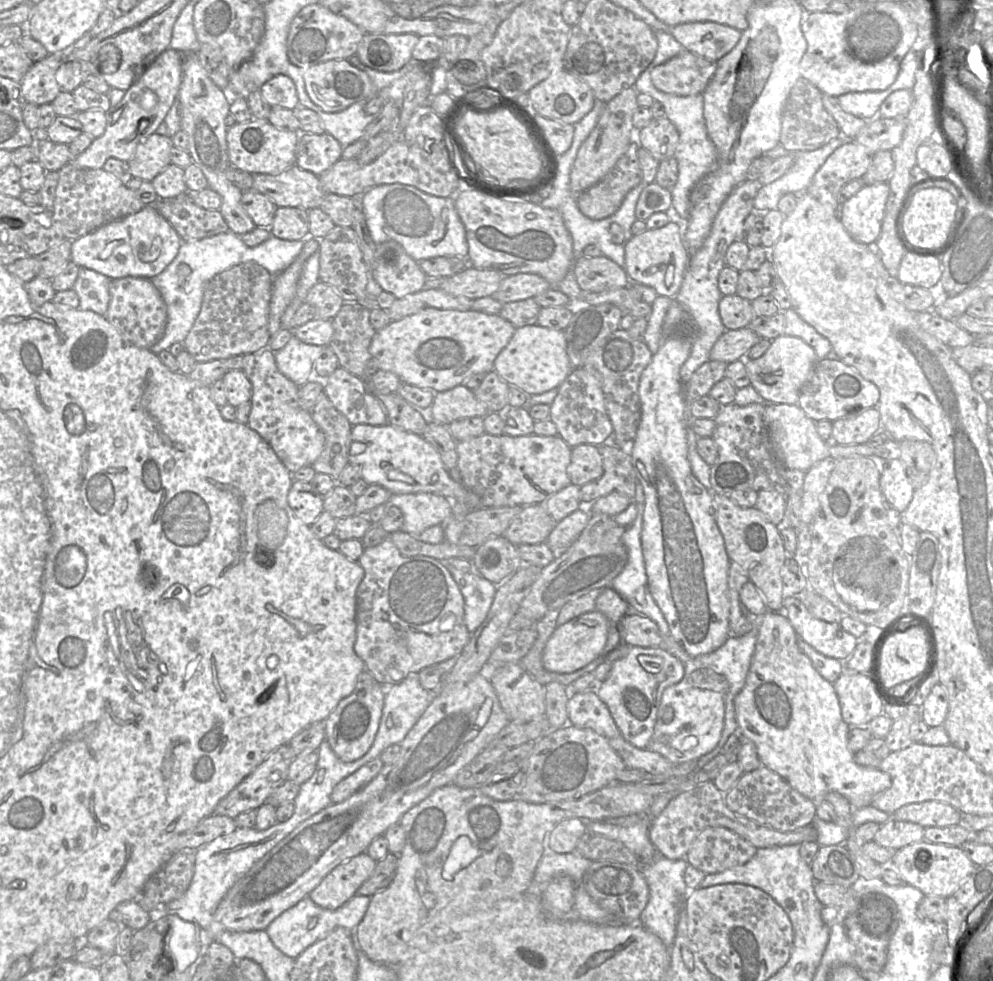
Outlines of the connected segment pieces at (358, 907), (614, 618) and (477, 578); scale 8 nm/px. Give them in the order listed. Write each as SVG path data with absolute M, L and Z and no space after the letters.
M355 894L338 909L329 910L316 905L307 896L274 919L265 931L281 952L296 959L305 949L327 937L337 927L344 927L354 931L364 918L370 901L370 896Z
M611 587L599 588L601 593L596 599L596 610L606 616L609 621L608 638L600 653L600 660L622 643L618 631L618 623L628 614L630 608L627 602Z
M441 559L440 562L451 573L464 597L464 622L472 634L485 620L498 585L476 571L462 572L458 570L447 559Z

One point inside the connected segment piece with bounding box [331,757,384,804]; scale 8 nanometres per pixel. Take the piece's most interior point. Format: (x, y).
(348, 786)

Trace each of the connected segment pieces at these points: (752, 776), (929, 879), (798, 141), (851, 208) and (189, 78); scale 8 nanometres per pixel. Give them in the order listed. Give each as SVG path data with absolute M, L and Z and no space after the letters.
M763 765L744 773L725 793L724 801L736 814L780 832L791 832L809 826L816 818L816 803L793 789L785 779Z
M922 840L897 849L889 866L900 874L906 884L918 888L925 896L935 895L948 898L969 877L976 865L961 846Z
M800 77L796 81L782 111L779 144L783 151L810 152L842 136L837 122L824 108L822 96L823 93L808 80Z
M880 182L865 185L840 205L838 216L854 240L874 246L881 233L888 196L888 183Z
M188 52L185 54L182 83L177 98L181 115L181 130L188 136L188 152L192 163L202 170L208 181L208 187L221 196L220 212L229 230L239 236L251 232L256 225L241 204L244 191L227 178L227 171L232 167L232 164L228 153L226 140L228 128L225 120L230 113L232 98L228 91L222 90L210 79L199 61L198 53Z

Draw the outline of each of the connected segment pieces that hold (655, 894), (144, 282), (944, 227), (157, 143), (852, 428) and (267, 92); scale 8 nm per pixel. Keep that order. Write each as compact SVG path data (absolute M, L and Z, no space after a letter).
M661 855L650 864L641 865L643 876L649 887L649 900L640 915L638 923L657 935L670 948L676 935L676 925L681 904L690 892L684 880L687 866L686 857L671 860Z
M132 276L112 279L109 293L110 301L104 316L125 341L139 348L150 349L162 338L167 324L167 308L150 279Z
M937 186L920 189L903 217L905 239L914 246L940 246L956 212L957 200L952 191Z
M154 133L137 146L133 157L128 161L134 178L151 182L171 164L172 138Z
M876 407L856 412L833 421L832 441L836 444L862 444L883 429Z
M279 74L265 82L261 89L262 97L271 106L280 106L295 111L299 107L296 86L291 78Z

